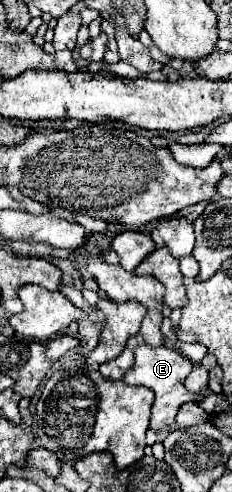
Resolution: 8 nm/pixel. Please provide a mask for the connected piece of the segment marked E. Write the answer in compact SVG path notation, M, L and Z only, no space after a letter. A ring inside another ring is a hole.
M143 344L135 350L135 364L125 374L123 382L135 384L135 386L147 386L155 392L155 402L153 402L153 412L151 412L151 428L153 430L165 430L165 428L173 426L175 414L181 408L181 404L195 400L195 394L189 394L189 390L183 384L191 370L193 370L191 360L173 348L167 348L167 346L153 348L149 344Z

